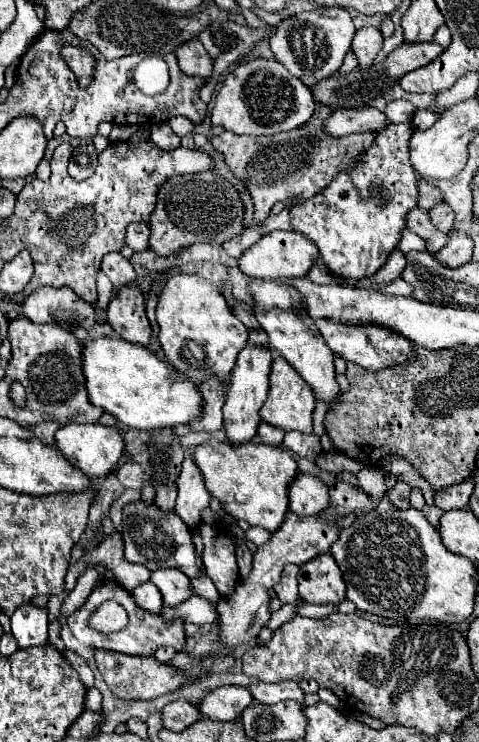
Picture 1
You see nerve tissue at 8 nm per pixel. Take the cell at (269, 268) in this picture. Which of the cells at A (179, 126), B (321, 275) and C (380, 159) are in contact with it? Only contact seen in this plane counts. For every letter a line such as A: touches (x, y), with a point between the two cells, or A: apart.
A: apart
B: touches (311, 267)
C: touches (309, 241)

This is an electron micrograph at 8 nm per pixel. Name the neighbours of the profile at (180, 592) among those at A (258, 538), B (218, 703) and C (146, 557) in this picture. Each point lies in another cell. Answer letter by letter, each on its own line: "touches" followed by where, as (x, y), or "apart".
A: apart
B: apart
C: touches (174, 568)

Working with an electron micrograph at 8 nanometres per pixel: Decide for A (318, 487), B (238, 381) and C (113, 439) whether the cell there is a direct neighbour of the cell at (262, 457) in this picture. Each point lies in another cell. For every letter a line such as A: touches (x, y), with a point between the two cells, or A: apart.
A: touches (288, 492)
B: touches (239, 444)
C: apart

